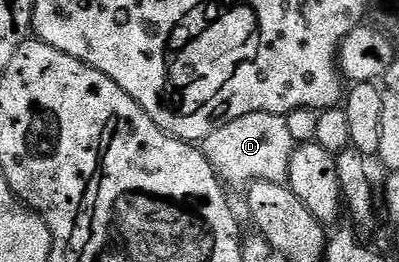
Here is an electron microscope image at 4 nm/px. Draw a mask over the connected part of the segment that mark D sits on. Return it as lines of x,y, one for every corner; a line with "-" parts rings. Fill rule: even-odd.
245,113
237,121
221,125
202,140
201,150
224,184
232,183
240,189
257,181
286,183
289,173
289,161
297,144
289,134
289,125
282,115
273,113

